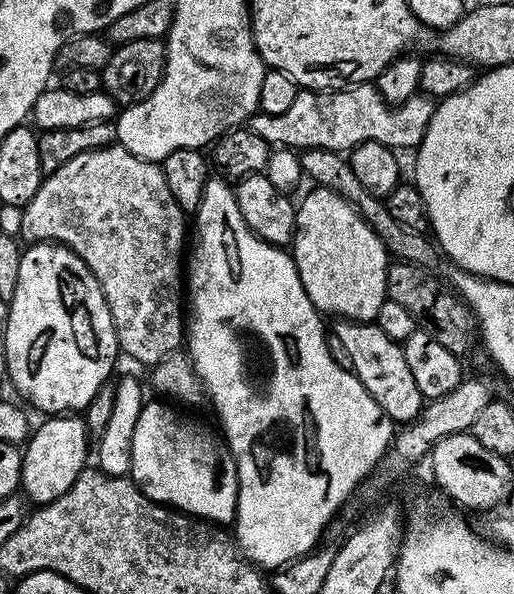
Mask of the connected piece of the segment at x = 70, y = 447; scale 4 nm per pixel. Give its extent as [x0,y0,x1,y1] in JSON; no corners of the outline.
[19,415,89,506]

